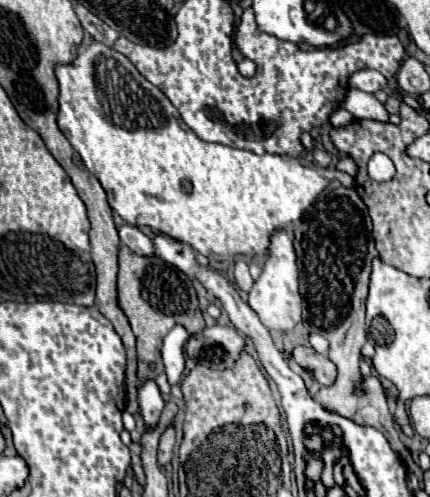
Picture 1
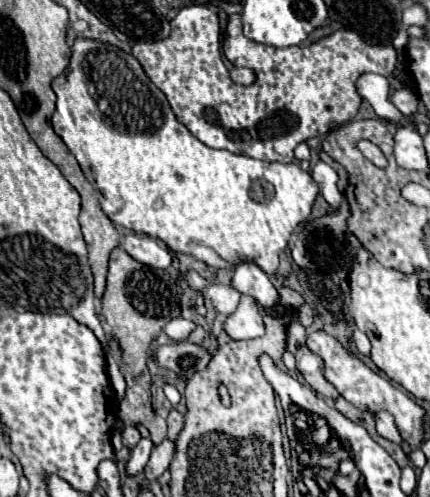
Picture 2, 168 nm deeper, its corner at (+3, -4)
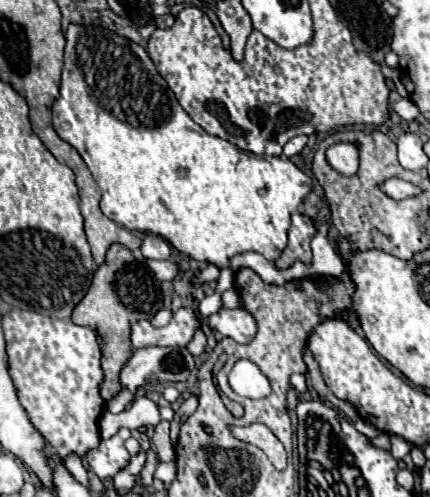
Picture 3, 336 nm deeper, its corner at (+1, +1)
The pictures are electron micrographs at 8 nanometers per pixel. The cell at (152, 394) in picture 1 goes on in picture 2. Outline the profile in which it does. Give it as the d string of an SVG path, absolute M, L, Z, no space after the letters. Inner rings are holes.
M140 439L140 441L132 447L130 457L128 457L128 463L126 463L126 475L128 475L128 477L136 477L138 473L144 471L152 447L154 447L154 445L152 445L150 439Z

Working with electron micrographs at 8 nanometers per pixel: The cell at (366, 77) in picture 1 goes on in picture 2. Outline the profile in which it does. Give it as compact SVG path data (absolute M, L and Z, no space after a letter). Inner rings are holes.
M364 73L358 79L358 93L372 105L372 109L376 111L376 115L384 121L392 121L392 123L400 123L404 119L404 113L400 113L388 99L388 83L384 79L374 81L374 73Z

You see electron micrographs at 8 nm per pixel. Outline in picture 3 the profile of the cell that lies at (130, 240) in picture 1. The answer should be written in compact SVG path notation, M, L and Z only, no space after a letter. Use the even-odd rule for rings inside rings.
M146 234L142 238L140 252L144 258L150 258L150 260L168 260L170 258L170 244L162 236Z

